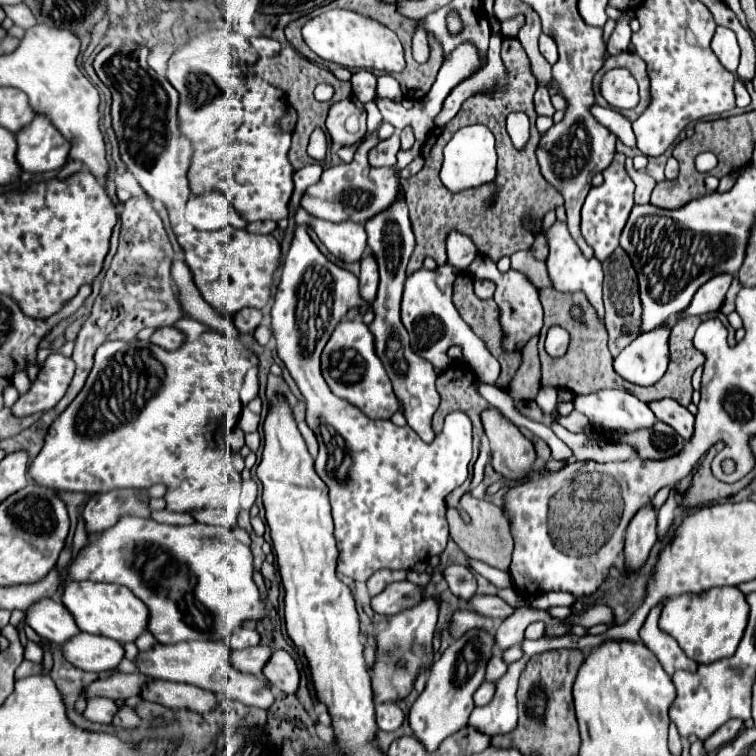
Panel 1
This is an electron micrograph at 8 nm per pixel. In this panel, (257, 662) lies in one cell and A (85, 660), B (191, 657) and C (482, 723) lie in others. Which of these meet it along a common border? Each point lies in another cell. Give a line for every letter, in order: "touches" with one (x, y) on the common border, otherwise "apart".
A: apart
B: touches (239, 670)
C: apart

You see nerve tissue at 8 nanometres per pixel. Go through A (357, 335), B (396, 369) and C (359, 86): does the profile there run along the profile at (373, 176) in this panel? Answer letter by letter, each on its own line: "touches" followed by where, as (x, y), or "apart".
A: apart
B: touches (383, 210)
C: apart

